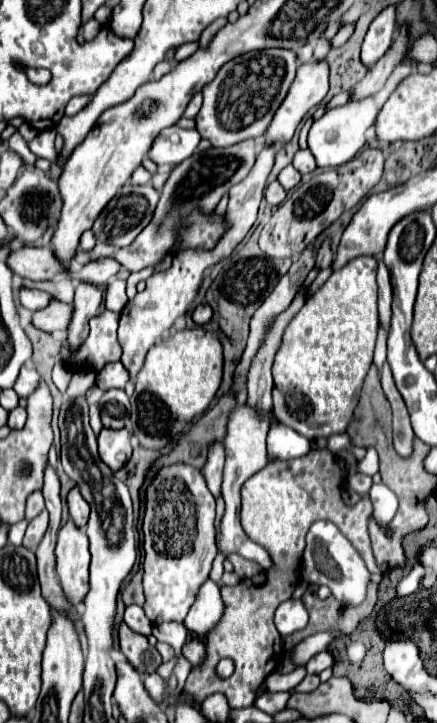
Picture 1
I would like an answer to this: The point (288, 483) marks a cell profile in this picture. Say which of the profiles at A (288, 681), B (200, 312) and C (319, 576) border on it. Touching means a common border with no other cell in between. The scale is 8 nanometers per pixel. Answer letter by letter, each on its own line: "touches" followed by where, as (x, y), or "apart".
A: touches (270, 674)
B: apart
C: touches (342, 534)

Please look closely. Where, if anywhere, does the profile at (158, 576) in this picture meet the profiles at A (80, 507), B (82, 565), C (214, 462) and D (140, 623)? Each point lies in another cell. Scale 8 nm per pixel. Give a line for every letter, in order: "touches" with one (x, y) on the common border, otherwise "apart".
A: apart
B: apart
C: touches (206, 484)
D: touches (147, 616)

